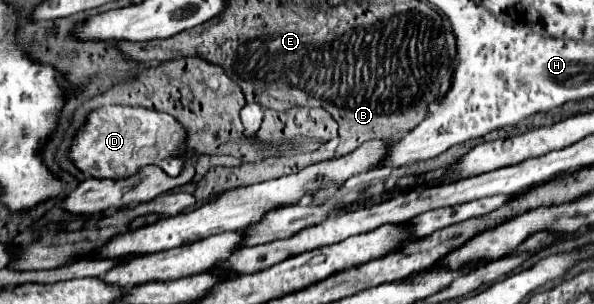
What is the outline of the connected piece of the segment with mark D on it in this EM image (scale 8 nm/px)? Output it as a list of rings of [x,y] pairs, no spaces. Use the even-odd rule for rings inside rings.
[[[106,105],[90,113],[86,125],[78,131],[78,139],[72,145],[70,157],[80,171],[90,177],[110,177],[124,179],[126,175],[134,175],[138,167],[144,165],[160,165],[168,175],[178,175],[182,167],[182,159],[174,157],[182,149],[186,141],[186,133],[174,117],[150,111],[144,107],[122,107],[122,105]]]

